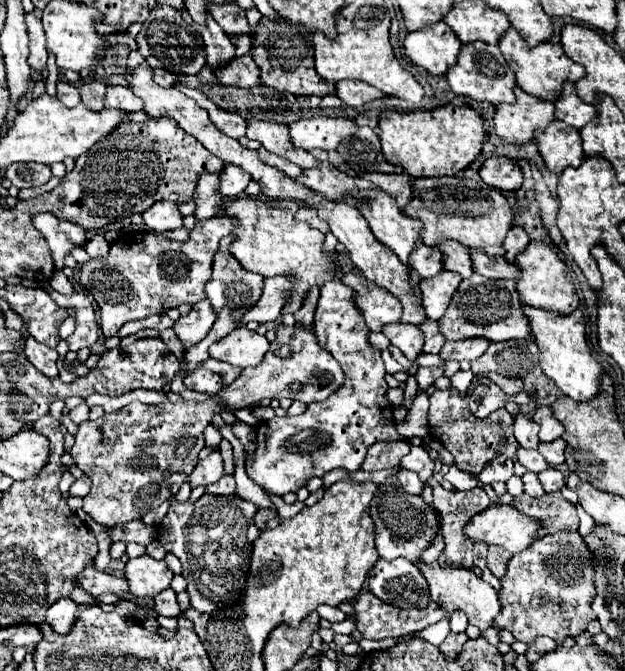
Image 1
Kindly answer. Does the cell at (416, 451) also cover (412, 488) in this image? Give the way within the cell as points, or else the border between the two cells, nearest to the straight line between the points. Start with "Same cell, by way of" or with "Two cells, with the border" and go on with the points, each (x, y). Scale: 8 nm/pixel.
Two cells, with the border (400, 467), (416, 472), (416, 475), (419, 476), (419, 478), (424, 483)

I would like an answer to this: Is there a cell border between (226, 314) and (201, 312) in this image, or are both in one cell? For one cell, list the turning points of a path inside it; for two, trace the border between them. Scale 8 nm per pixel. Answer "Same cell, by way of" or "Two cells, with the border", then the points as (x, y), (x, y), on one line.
Two cells, with the border (186, 347), (194, 347), (195, 344), (201, 342), (215, 323), (216, 312), (213, 310), (211, 303), (208, 303), (206, 299)

